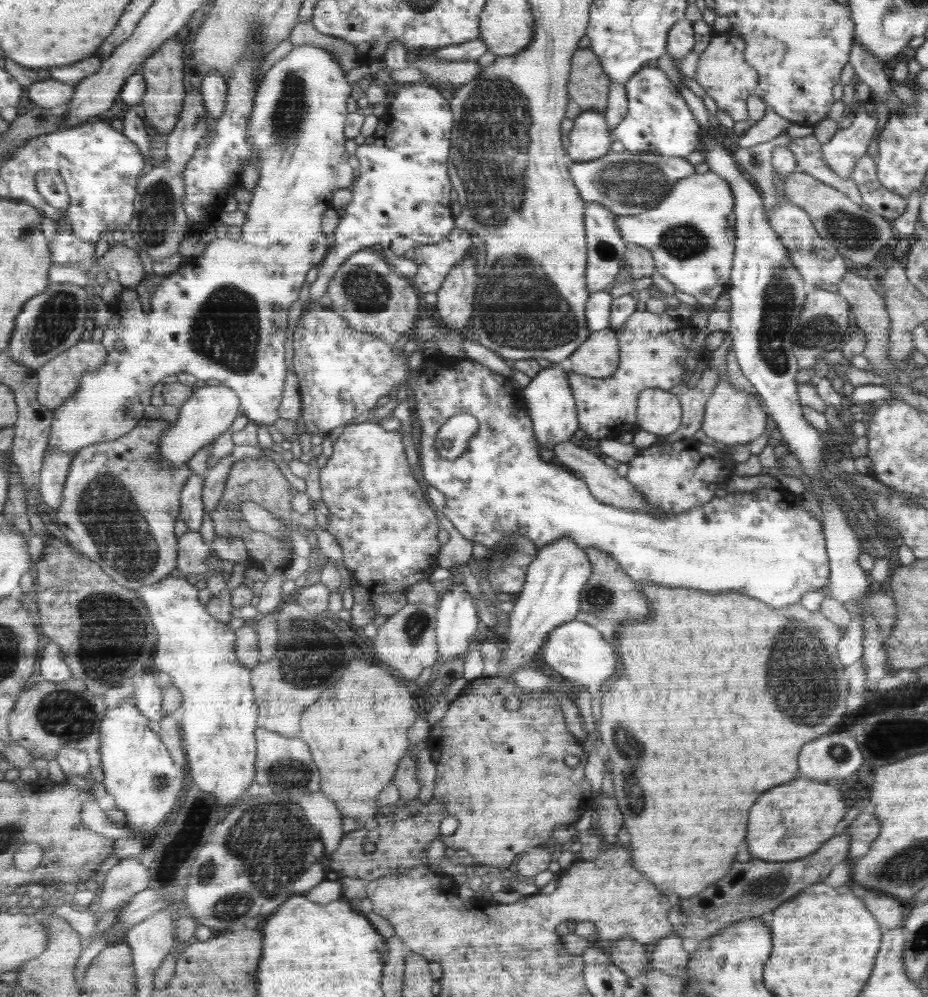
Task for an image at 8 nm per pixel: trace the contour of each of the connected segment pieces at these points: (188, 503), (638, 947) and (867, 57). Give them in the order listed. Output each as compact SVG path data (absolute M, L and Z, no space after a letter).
M193 472L192 479L186 485L183 492L183 509L181 518L185 521L189 530L202 530L204 516L206 516L206 505L204 502L204 489L208 480L208 473L198 475Z
M622 937L611 943L610 958L613 965L621 968L630 978L640 976L640 972L648 966L644 945L636 942L632 937Z
M860 43L854 44L850 57L850 64L854 67L855 74L860 81L870 87L872 96L877 96L885 103L890 90L893 88L893 81L886 77L886 71L877 58Z

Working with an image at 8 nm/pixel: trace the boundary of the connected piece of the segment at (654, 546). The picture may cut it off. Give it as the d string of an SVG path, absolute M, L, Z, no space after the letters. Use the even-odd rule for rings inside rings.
M431 351L426 355L418 371L412 372L408 380L410 380L410 382L404 382L407 388L406 393L411 400L411 408L416 410L416 414L418 414L418 418L420 419L420 426L422 426L422 438L420 448L418 448L421 459L420 476L423 478L426 485L434 486L434 488L444 493L445 505L440 510L466 540L472 541L473 543L479 542L488 548L496 548L509 534L519 534L520 536L529 538L535 544L535 547L540 550L544 549L546 545L560 540L562 537L568 537L583 549L586 547L594 547L606 551L620 564L622 570L625 570L626 574L629 574L629 577L633 578L636 582L655 582L656 584L667 587L686 586L686 588L696 588L696 590L704 590L704 592L728 592L728 590L738 590L740 594L746 592L746 596L758 598L758 600L766 602L766 604L770 604L770 606L774 606L774 608L782 608L782 606L786 606L786 604L800 602L800 596L804 596L804 594L812 591L816 592L829 582L829 557L828 546L826 546L825 542L824 526L804 509L802 495L794 494L782 486L774 488L761 487L754 491L744 492L736 490L735 492L728 492L724 497L713 498L712 501L707 502L697 509L678 514L668 514L662 517L656 517L636 510L628 510L625 507L610 506L609 503L604 503L600 499L594 498L592 491L589 489L589 485L582 482L580 477L576 478L574 472L570 469L562 468L562 464L557 464L556 462L550 464L550 461L544 462L544 460L540 460L540 454L538 454L539 444L536 444L537 437L534 432L532 432L533 422L530 422L531 416L528 416L528 410L524 408L524 398L522 398L522 394L520 394L516 388L512 388L512 384L508 384L508 380L506 380L504 376L500 376L500 373L490 370L489 367L482 366L482 363L472 361L468 358L461 360L448 357L437 351ZM460 413L473 414L479 420L479 429L470 439L468 448L464 451L464 454L456 460L448 460L440 456L435 449L435 438L442 424L455 414Z

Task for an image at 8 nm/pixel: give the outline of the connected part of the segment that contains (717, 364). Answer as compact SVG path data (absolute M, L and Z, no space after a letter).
M726 340L717 350L713 350L713 354L709 360L710 368L717 368L720 373L720 380L715 386L714 392L709 396L705 406L705 415L701 424L701 429L706 436L723 442L726 445L737 445L751 443L756 440L766 430L765 411L760 399L756 394L738 390L732 386L727 379L728 374L728 350L729 342Z

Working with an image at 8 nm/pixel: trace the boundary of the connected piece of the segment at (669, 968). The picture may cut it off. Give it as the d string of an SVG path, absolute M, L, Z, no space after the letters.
M670 933L652 946L651 966L670 976L685 978L689 953L682 948L682 938Z

